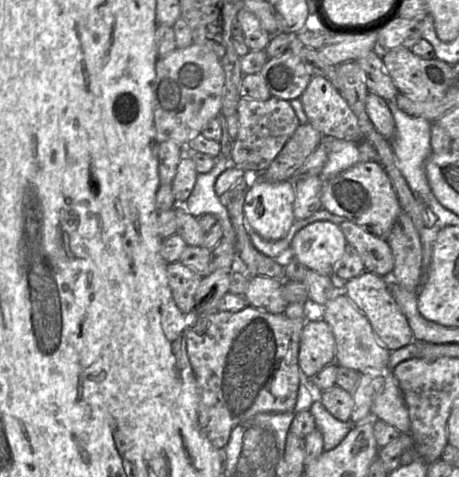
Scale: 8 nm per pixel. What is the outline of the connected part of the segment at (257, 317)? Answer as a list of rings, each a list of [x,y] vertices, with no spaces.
[[[246,305],[237,312],[216,311],[191,317],[186,351],[199,388],[198,422],[201,431],[217,449],[225,447],[232,430],[258,413],[285,413],[295,408],[303,379],[299,364],[299,343],[307,319],[290,319]]]

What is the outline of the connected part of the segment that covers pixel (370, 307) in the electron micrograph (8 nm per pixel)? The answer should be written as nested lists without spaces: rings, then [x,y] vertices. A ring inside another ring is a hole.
[[[364,271],[346,282],[344,294],[368,320],[376,338],[388,351],[396,351],[413,342],[414,337],[408,321],[391,294],[390,278]]]

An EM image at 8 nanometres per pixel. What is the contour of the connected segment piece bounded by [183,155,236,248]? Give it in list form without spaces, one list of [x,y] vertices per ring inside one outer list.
[[[214,158],[215,165],[208,173],[198,173],[196,183],[188,199],[183,204],[194,217],[212,214],[223,230],[223,238],[232,241],[236,248],[236,235],[230,221],[226,206],[220,202],[214,190],[218,176],[231,166],[230,158]]]

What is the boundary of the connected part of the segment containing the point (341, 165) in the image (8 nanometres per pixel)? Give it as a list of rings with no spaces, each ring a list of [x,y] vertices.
[[[323,137],[321,145],[325,145],[328,151],[328,159],[320,175],[323,181],[361,162],[358,142]]]

